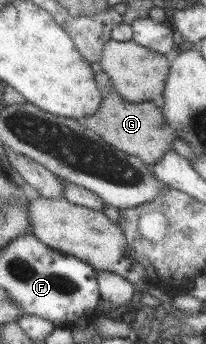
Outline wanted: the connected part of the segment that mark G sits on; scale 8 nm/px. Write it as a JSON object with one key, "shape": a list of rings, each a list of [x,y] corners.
{"shape":[[[99,71],[94,73],[94,80],[101,93],[101,102],[95,110],[95,114],[87,118],[79,118],[78,122],[95,133],[105,143],[115,147],[117,151],[137,157],[148,166],[161,159],[161,155],[169,150],[169,143],[177,139],[174,129],[167,125],[162,116],[160,107],[155,106],[151,100],[133,103],[121,99],[121,96],[113,87],[107,73]]]}

